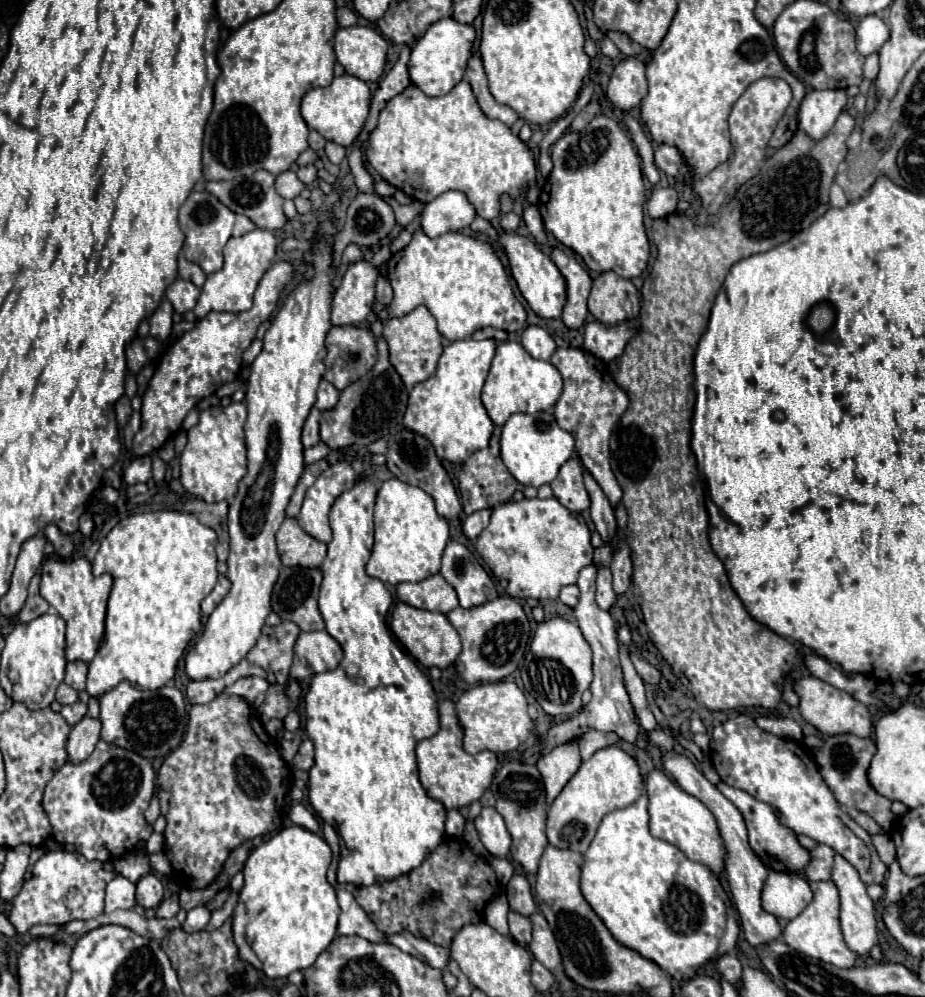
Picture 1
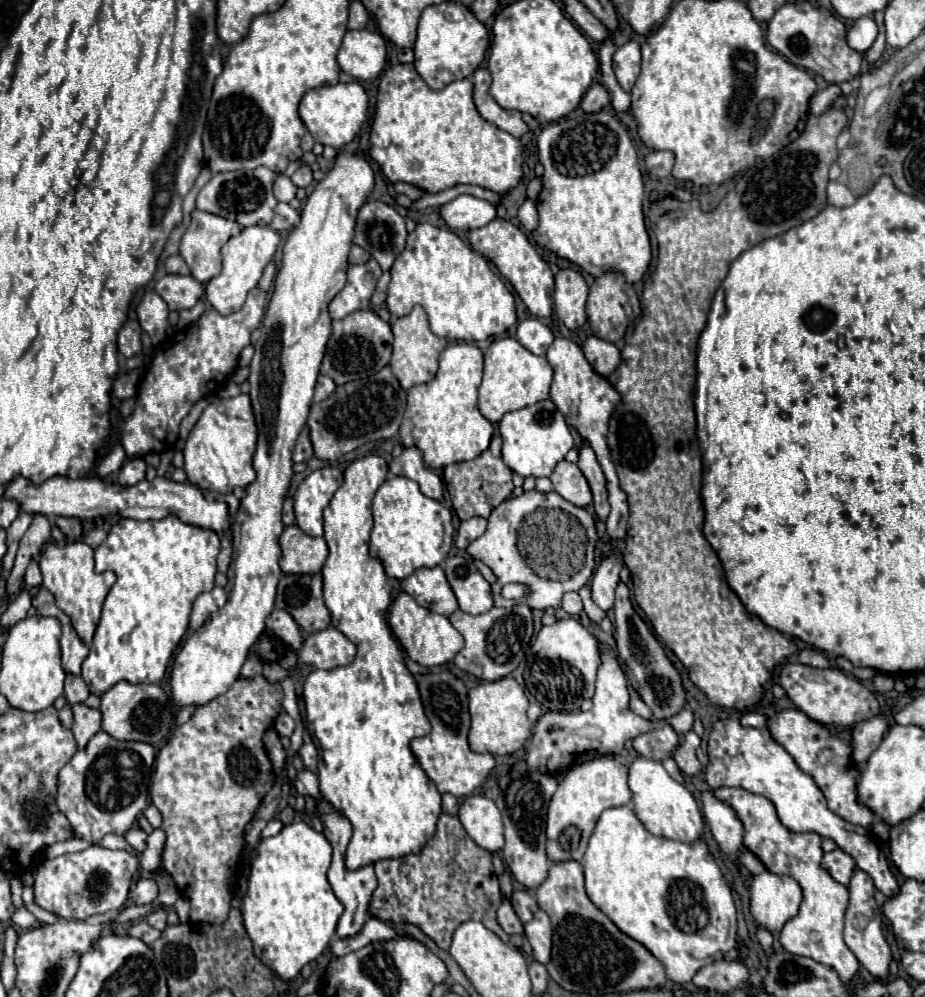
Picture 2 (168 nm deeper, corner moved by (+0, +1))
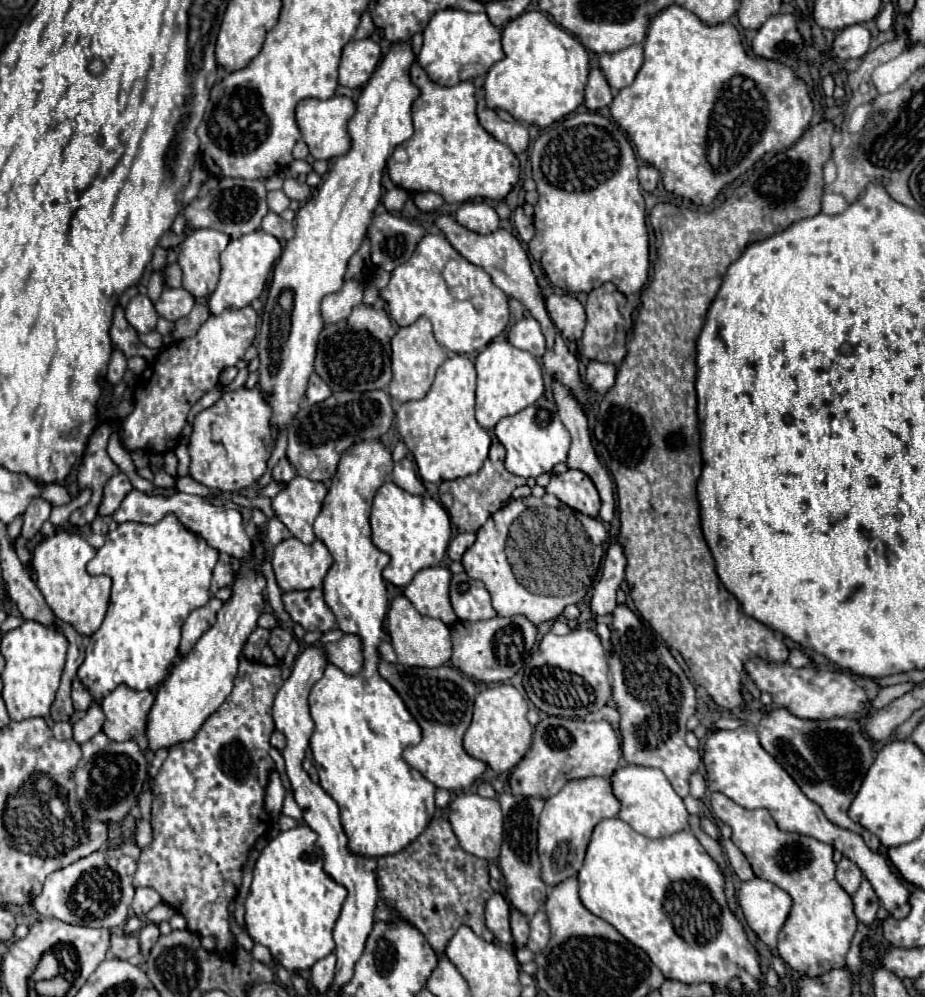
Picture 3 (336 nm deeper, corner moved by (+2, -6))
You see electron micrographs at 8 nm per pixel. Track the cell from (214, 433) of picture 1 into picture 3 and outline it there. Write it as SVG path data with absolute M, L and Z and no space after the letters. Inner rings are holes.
M258 388L224 392L212 408L202 410L194 420L194 430L188 442L190 478L228 494L254 486L266 472L272 454L270 414L270 406Z

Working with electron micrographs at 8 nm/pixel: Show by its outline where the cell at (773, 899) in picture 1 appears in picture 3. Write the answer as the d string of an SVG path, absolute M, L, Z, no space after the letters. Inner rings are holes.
M752 878L752 880L746 880L742 882L740 890L738 890L738 904L742 908L742 914L748 922L748 926L758 934L758 938L770 948L773 957L771 965L778 974L781 981L786 978L786 966L783 960L780 958L777 952L777 940L778 932L780 928L784 926L788 914L790 914L790 908L792 908L792 898L790 894L786 894L786 890L774 886L772 882L766 882L762 878Z

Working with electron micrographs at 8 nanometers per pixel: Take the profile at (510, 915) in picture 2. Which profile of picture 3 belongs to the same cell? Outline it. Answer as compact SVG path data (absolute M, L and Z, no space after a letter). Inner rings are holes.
M494 894L486 904L486 926L494 934L496 942L506 946L512 944L512 930L510 930L510 906L502 898L502 894Z

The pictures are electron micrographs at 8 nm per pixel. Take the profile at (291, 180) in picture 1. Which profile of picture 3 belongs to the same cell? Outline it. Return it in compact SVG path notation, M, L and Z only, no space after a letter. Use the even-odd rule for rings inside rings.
M274 190L268 192L268 208L276 214L282 214L286 208L290 206L290 198L286 198L286 194L282 190Z

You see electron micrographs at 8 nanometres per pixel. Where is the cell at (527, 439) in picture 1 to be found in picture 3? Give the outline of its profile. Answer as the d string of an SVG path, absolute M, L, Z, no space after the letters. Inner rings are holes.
M540 398L532 406L524 408L514 416L502 418L494 428L498 440L506 448L506 470L522 478L538 478L544 472L552 472L558 462L566 462L570 448L570 434L558 418L558 408L554 402Z

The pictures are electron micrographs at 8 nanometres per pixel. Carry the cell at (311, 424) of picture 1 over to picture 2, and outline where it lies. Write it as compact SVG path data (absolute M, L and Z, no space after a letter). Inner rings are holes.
M304 427L304 431L300 433L300 437L296 439L294 451L292 451L292 461L294 463L306 463L312 457L312 443L308 439L308 427Z

